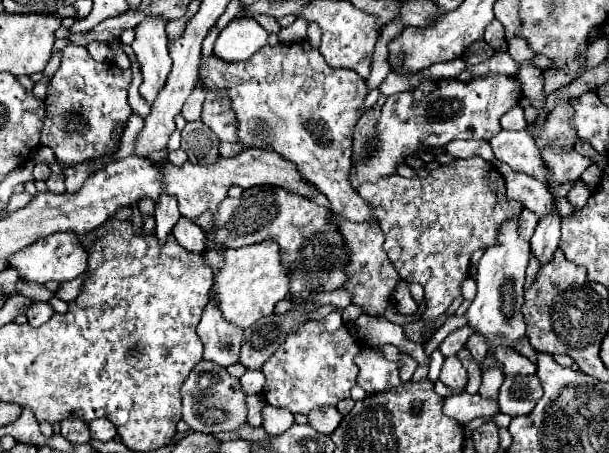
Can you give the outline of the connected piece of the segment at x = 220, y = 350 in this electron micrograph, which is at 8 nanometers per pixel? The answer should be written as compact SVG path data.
M211 291L211 299L203 311L203 317L197 325L197 335L205 345L205 359L229 367L239 361L239 351L243 343L243 329L229 323Z

